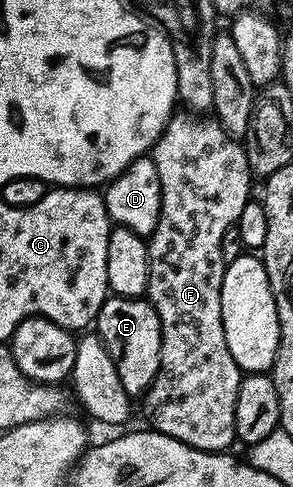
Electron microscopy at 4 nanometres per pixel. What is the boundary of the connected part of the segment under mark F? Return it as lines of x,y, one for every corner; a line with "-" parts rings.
177,112
168,121
168,126
162,131
162,135
152,146
150,156
152,162
158,167
158,179
162,187
162,207
158,227
154,227
152,236
147,238
148,242
148,292
147,300
152,302
153,307
160,316
162,327
162,355
160,356
160,370
154,379
148,392
142,398
144,409
152,420
151,428
158,433
165,433
182,443
186,443
195,449
203,449
206,453
218,453
227,450
228,444
236,441
236,428
234,427
234,411
238,399
238,387
242,370
238,363
234,363
234,355
230,355
230,347
226,347
226,331
222,327
222,279
224,278
224,266
226,262
222,259
222,235
226,235
228,229
233,228
239,222
242,211
250,204
248,192
252,189
254,174
248,167
248,154
245,146
235,137
231,137
226,130
215,119
209,119
204,115
189,115
187,112

